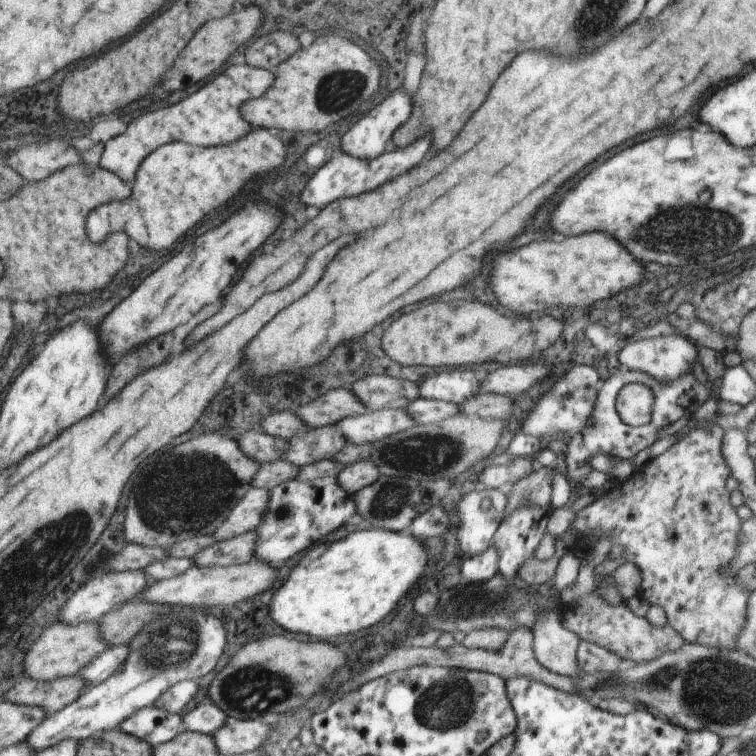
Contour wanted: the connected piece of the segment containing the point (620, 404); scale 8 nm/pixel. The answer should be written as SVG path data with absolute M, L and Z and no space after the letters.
M630 383L620 389L615 407L627 425L639 427L649 423L654 399L650 387Z

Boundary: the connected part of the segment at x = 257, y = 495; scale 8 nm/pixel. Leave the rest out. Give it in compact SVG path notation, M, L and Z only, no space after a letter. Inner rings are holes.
M254 487L229 511L228 518L212 534L218 541L256 531L267 514L269 490Z

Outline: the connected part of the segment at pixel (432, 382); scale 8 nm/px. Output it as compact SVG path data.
M443 368L418 383L419 396L422 399L440 399L461 405L466 399L480 393L482 379L482 375L470 368Z

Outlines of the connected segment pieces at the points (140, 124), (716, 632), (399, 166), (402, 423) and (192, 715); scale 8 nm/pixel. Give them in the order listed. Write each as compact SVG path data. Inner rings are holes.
M236 64L224 70L218 78L168 108L147 113L128 123L123 134L105 144L99 166L119 175L125 183L135 181L140 163L162 144L168 142L192 142L196 146L220 146L239 141L251 133L251 124L241 115L245 102L263 97L274 84L272 71Z
M718 425L708 426L707 428L699 426L697 430L690 433L688 432L684 438L670 446L663 454L637 468L637 470L633 472L631 480L627 483L613 481L601 497L576 513L569 527L576 531L578 537L577 546L584 548L584 550L596 546L596 542L598 542L598 538L596 537L597 532L604 534L604 536L610 536L612 545L620 544L620 546L624 546L624 553L622 556L629 563L634 563L638 566L643 574L639 597L647 600L651 605L658 605L660 608L664 609L668 624L680 634L686 643L698 643L699 645L706 645L707 647L734 650L734 640L741 630L744 630L745 622L747 621L747 602L751 596L751 592L740 586L736 581L737 572L735 573L730 568L731 561L735 558L737 550L739 549L741 521L736 514L736 508L730 504L731 492L727 487L726 478L731 475L731 470L721 451L724 433L725 430Z
M419 138L410 146L403 149L389 147L378 158L371 161L361 161L353 156L337 150L332 159L319 168L300 194L300 202L306 207L316 207L322 210L330 203L345 197L357 197L362 193L373 191L388 181L397 179L401 174L410 172L413 168L422 165L426 154L430 150L430 140Z
M388 407L342 419L336 425L347 442L359 445L374 443L418 424L406 409Z
M205 701L182 717L184 730L213 734L229 716L214 702Z

